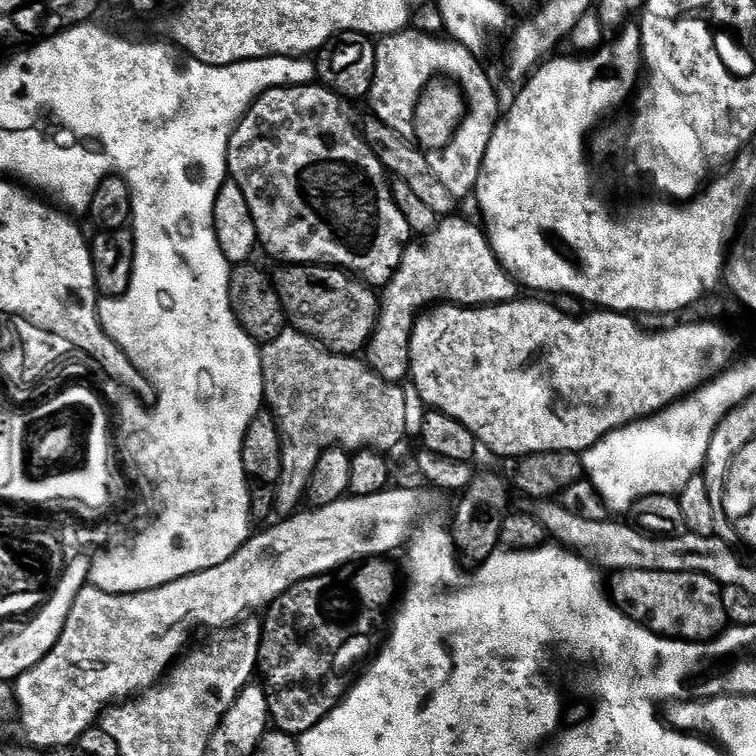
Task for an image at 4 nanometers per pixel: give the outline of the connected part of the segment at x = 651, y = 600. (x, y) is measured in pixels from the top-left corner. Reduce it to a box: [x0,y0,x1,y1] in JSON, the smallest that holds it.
[610,570,729,642]

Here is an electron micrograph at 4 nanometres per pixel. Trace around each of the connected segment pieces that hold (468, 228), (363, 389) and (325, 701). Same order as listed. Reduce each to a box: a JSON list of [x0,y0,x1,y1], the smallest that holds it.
[[392,215,517,316],[260,330,408,518],[258,558,398,738]]

